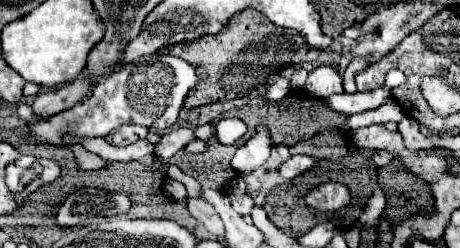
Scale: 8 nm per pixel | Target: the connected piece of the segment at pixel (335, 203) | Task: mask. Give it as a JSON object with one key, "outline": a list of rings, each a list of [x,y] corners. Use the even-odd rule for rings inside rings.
{"outline":[[[326,182],[306,194],[306,204],[312,206],[314,210],[326,212],[326,210],[338,210],[350,204],[350,190],[344,184],[338,182]]]}

